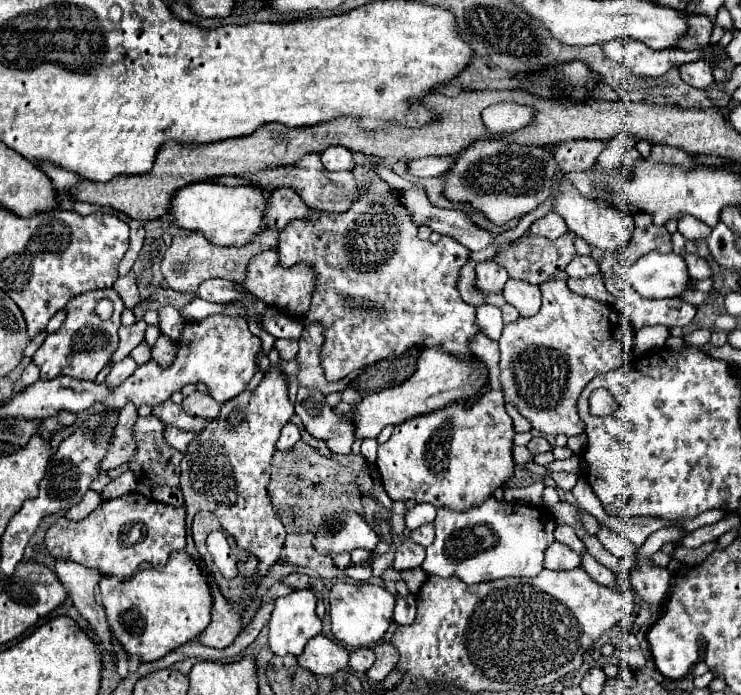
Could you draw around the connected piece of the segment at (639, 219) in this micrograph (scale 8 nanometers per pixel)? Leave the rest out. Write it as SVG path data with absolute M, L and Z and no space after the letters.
M634 212L634 236L632 240L616 252L616 260L624 266L632 266L640 256L646 256L648 252L660 252L660 254L668 254L672 252L672 234L662 228L656 226L652 216L646 212Z

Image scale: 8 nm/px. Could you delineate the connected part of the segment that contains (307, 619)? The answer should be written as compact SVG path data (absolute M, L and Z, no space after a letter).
M310 588L292 590L292 594L278 598L274 602L274 610L272 610L270 620L268 620L268 626L270 626L268 642L270 642L270 650L276 656L286 656L286 654L300 656L306 642L320 634L322 624L320 624L320 618L316 616L316 602L318 602L318 598Z

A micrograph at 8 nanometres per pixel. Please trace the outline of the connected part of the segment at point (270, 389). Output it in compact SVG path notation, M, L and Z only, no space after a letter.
M270 370L254 392L242 392L222 404L218 418L190 442L180 464L180 490L188 512L188 530L198 510L214 512L224 532L236 540L236 546L260 558L260 576L278 560L286 538L286 530L270 504L266 484L278 434L292 414L294 406L288 400L284 376L278 370Z

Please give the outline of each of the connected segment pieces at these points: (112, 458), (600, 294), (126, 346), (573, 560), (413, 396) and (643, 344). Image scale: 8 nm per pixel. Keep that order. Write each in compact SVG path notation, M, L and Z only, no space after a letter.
M132 402L126 404L126 408L120 410L118 428L114 434L114 446L110 446L110 452L102 460L102 470L112 470L118 466L128 464L136 454L136 442L134 442L134 422L138 420L136 406Z
M598 272L594 276L582 278L582 280L568 280L568 286L572 288L572 292L578 292L582 296L590 296L594 300L602 300L602 302L612 302L612 294L606 290L604 286L604 274Z
M143 319L131 326L123 326L119 328L119 345L116 352L112 356L114 363L122 361L130 355L130 352L144 340L147 324Z
M552 542L550 548L546 548L544 556L546 556L544 566L550 570L574 570L582 564L582 558L572 548L560 542Z
M426 348L416 364L416 372L398 386L384 388L380 392L372 392L362 398L350 412L348 420L354 426L354 436L356 440L364 438L376 438L380 430L388 424L400 424L412 416L420 416L426 412L432 412L434 408L442 408L450 402L458 402L464 398L474 396L488 378L488 370L482 362L472 362L472 360L458 360L450 356L448 352L442 352L440 348Z
M648 326L648 328L636 330L634 354L642 356L654 350L662 350L668 338L670 338L670 330L666 326Z

